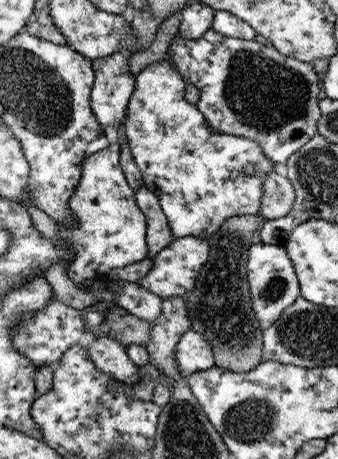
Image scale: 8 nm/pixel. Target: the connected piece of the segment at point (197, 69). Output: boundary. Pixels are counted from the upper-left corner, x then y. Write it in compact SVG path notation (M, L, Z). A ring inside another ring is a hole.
M211 29L194 40L177 34L166 55L170 64L185 78L185 82L195 85L201 91L196 105L210 125L221 133L255 140L259 143L262 153L274 164L285 165L303 145L317 135L318 121L322 117L322 110L317 107L321 85L312 64L287 57L274 46L263 46L255 40L227 37L226 34Z

